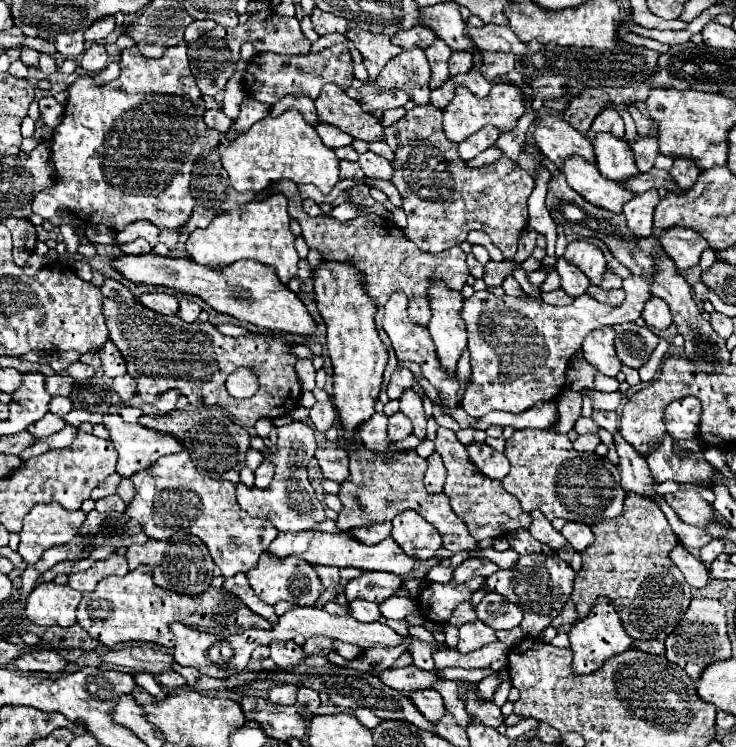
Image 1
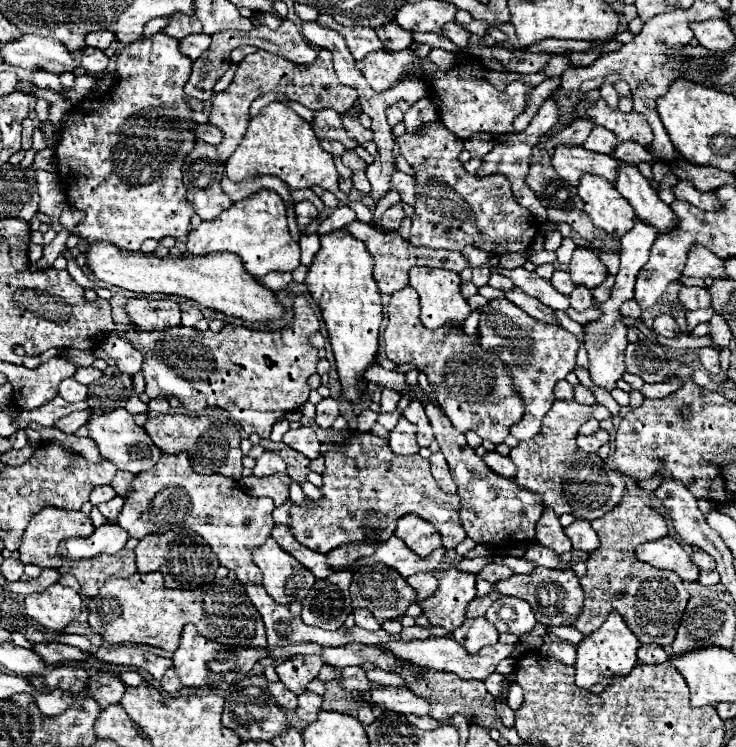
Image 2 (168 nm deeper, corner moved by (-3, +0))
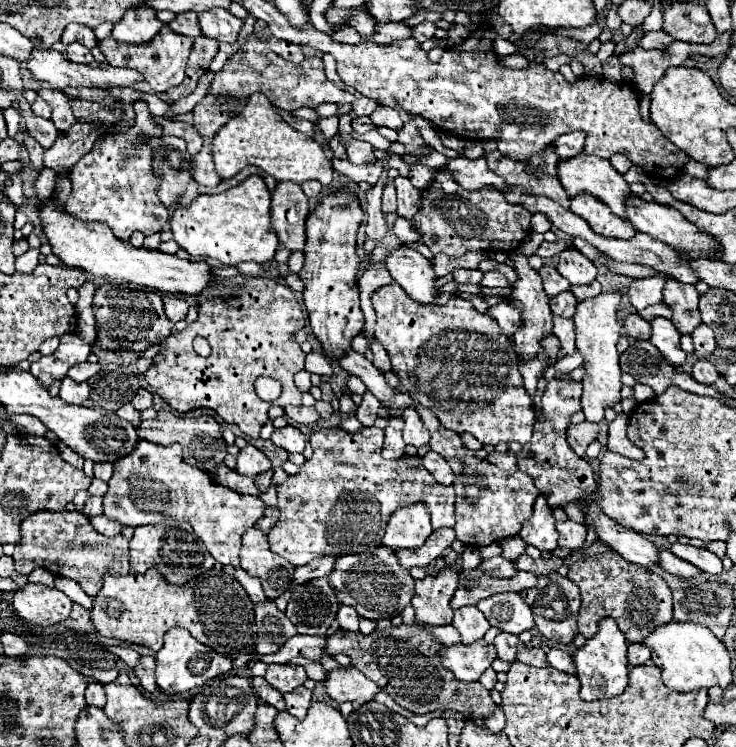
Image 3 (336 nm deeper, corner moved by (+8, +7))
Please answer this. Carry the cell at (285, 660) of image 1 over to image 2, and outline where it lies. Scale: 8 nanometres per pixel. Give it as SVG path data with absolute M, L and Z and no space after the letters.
M292 656L276 666L276 672L280 676L280 682L294 694L300 694L306 690L306 684L314 680L322 668L322 658L320 656Z

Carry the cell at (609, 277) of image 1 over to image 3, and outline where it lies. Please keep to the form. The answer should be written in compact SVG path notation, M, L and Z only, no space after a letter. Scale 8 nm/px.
M593 281L591 285L575 285L569 289L577 301L583 301L583 299L589 299L589 297L597 297L597 293L601 293L601 285L599 281Z

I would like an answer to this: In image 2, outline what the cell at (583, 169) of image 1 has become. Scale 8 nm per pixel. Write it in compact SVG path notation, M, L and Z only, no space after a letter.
M584 174L578 184L578 196L584 200L584 212L592 218L594 226L618 236L632 228L634 208L618 194L612 182Z

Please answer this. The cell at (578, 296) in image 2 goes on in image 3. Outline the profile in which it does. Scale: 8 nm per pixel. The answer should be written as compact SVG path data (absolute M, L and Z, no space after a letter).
M567 291L567 293L561 293L551 299L551 313L559 315L559 317L573 317L575 305L577 305L577 299L573 297L571 291Z

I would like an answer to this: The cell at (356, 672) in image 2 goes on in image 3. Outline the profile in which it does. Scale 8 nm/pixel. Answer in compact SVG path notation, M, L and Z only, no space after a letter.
M295 657L295 659L289 661L289 665L301 665L307 671L309 679L313 679L313 681L323 681L325 673L327 673L321 663L313 663L313 661L305 659L305 657Z

